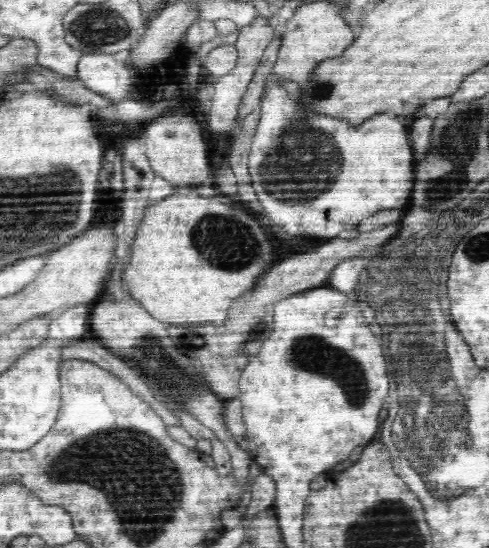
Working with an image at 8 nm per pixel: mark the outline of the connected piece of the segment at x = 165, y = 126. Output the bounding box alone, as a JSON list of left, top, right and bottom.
[144,114,212,186]

